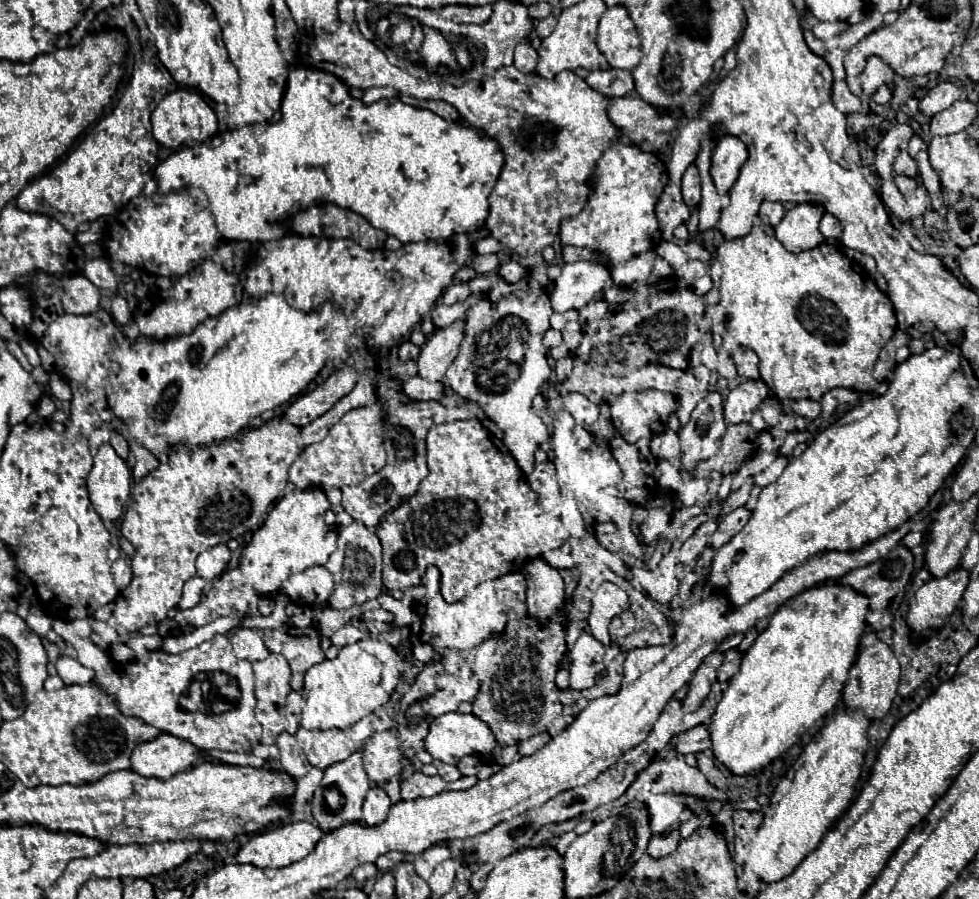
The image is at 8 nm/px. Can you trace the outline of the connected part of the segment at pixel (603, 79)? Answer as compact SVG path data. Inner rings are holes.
M604 69L604 71L592 71L586 77L586 83L608 95L608 97L624 97L634 89L634 83L628 75L628 71L618 71L618 69Z

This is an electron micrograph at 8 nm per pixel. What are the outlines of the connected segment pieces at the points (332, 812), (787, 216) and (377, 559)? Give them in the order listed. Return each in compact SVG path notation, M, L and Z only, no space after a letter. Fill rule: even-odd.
M358 749L348 759L336 763L328 771L324 771L322 785L314 793L314 799L310 803L310 813L312 813L314 821L316 821L316 825L322 831L330 831L330 829L336 829L336 827L340 827L344 823L360 821L360 809L362 809L362 803L364 803L364 797L366 797L368 789L370 789L370 779L364 773L362 749Z
M798 203L784 213L780 223L774 227L774 237L788 253L800 253L822 243L820 235L820 217L824 215L822 207L812 203Z
M352 521L348 527L342 527L338 531L338 549L330 555L330 559L324 565L328 573L332 573L334 587L328 597L328 603L332 609L350 609L360 607L364 601L372 597L372 587L382 587L380 573L382 573L382 545L378 535L364 527L358 521Z

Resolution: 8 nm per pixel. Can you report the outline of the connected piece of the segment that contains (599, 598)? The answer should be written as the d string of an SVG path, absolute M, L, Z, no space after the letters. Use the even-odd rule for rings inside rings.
M604 581L596 589L596 593L590 601L590 615L588 615L590 633L596 635L598 639L602 639L604 635L610 635L608 633L610 619L620 615L626 609L628 609L626 591L614 583L610 583L610 581Z

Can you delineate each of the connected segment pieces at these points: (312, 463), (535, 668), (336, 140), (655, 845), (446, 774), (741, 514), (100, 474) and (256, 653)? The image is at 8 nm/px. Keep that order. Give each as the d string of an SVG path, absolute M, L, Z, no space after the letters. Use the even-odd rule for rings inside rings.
M366 403L362 407L350 409L324 437L322 441L302 449L300 457L292 463L288 471L290 483L298 489L316 485L316 489L340 489L344 485L358 485L374 471L382 469L386 463L382 439L382 403Z
M506 573L494 579L494 589L506 609L508 625L496 641L488 679L480 683L478 693L472 699L472 713L502 739L502 745L506 745L512 741L520 743L534 733L544 731L546 725L562 713L562 705L558 701L560 691L554 685L554 675L566 655L564 629L570 607L560 605L554 609L550 619L538 623L526 609L526 579L522 573Z
M294 69L288 73L286 81L286 91L284 91L284 117L278 121L270 123L260 123L250 129L234 129L234 131L224 131L214 135L212 139L206 139L202 143L196 143L192 147L184 147L172 155L168 155L162 163L153 169L153 175L158 184L158 193L178 193L184 191L186 187L194 187L206 195L208 207L214 215L214 223L218 229L218 235L226 241L250 241L250 243L266 243L266 241L276 241L284 235L284 227L290 215L310 207L310 205L320 205L320 203L332 203L342 209L350 209L356 215L364 217L368 225L374 229L394 237L400 243L414 243L422 239L438 239L438 237L448 237L448 235L458 235L458 233L476 233L476 229L482 227L484 219L488 217L488 195L494 189L494 183L500 175L500 167L504 165L504 155L498 149L498 145L486 137L484 133L466 127L460 121L446 121L432 111L426 109L416 109L410 105L404 105L400 99L378 99L370 105L364 105L362 101L356 101L348 95L348 87L336 79L334 75L328 75L318 69ZM242 165L254 165L254 179L242 171Z
M672 825L664 833L658 833L658 835L650 837L646 853L650 857L664 857L664 855L668 855L668 853L672 853L676 849L676 845L680 843L680 839L682 837L680 837L680 831L678 831L678 825Z
M432 761L432 765L436 765L438 777L440 777L442 781L446 781L446 783L460 777L460 773L456 771L456 767L452 767L452 765L444 765L444 763L438 763L438 761Z
M738 507L734 511L730 511L728 515L724 515L724 519L720 521L714 537L712 537L712 547L718 549L722 547L726 541L730 541L750 519L750 511L746 511L744 507Z
M102 443L92 459L94 465L88 473L90 501L102 521L116 521L122 516L131 495L131 470L108 443Z
M236 627L228 635L228 641L232 645L232 653L234 653L236 659L256 661L256 659L264 659L268 655L268 651L262 645L262 635L256 633L254 629Z

